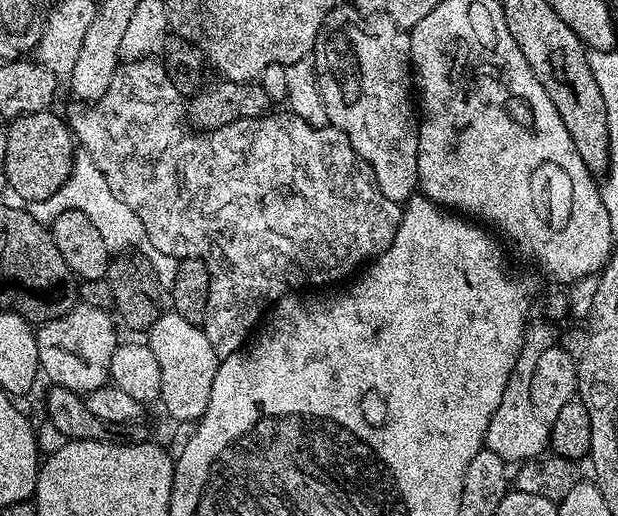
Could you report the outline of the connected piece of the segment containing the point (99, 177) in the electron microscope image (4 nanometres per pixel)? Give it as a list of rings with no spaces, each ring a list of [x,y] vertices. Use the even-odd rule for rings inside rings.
[[[83,157],[76,162],[70,177],[65,181],[65,185],[61,185],[61,189],[57,189],[57,193],[53,193],[47,198],[45,210],[51,217],[60,215],[63,211],[85,212],[93,221],[93,225],[97,225],[101,237],[105,237],[108,247],[112,249],[131,247],[127,249],[134,249],[153,264],[156,271],[159,272],[159,283],[164,289],[170,289],[175,284],[176,259],[161,253],[157,249],[157,245],[151,243],[151,238],[148,237],[147,231],[141,225],[137,213],[133,213],[133,209],[129,209],[129,205],[125,205],[118,195],[112,193],[107,179],[90,158]]]

